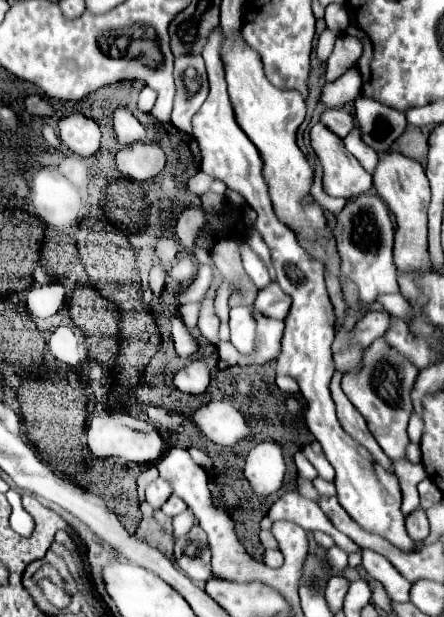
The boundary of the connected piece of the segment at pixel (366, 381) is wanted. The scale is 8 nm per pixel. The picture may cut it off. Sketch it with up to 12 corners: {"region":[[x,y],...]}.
{"region":[[382,338],[342,390],[390,460],[406,460],[418,370]]}

